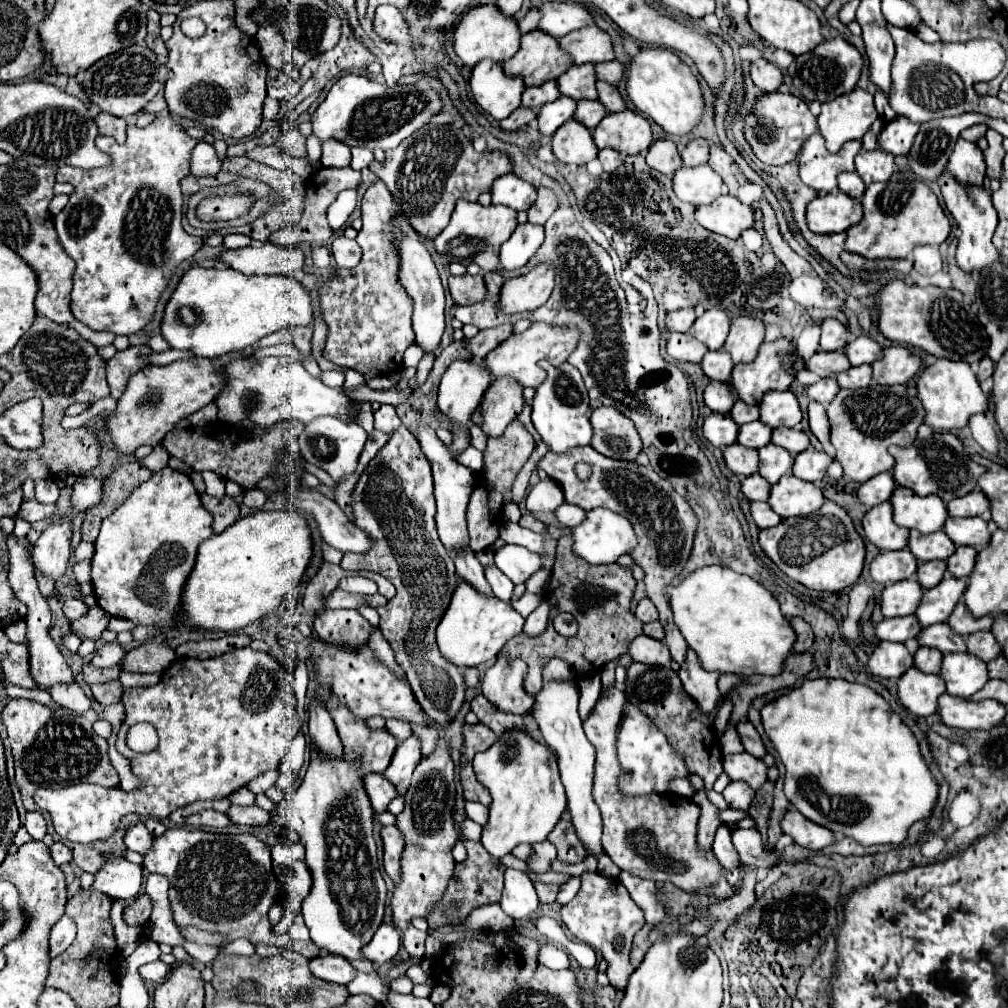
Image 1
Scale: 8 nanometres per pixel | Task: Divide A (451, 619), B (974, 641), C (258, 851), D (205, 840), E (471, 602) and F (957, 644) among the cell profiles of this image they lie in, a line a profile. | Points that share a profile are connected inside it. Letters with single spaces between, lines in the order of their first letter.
A E
B
C D
F

